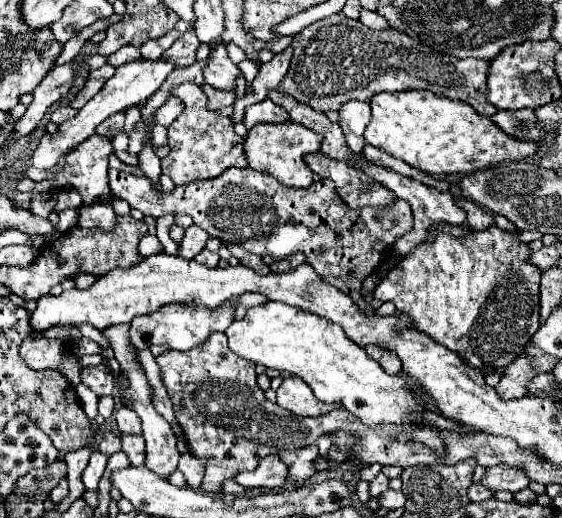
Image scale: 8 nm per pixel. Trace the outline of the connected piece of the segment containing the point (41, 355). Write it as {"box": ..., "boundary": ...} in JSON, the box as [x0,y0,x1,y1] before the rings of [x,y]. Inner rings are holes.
{"box":[21,336,81,386],"boundary":[[[29,336],[21,344],[21,358],[33,370],[59,370],[72,386],[81,382],[79,356],[70,349],[70,344],[61,338],[35,338]]]}

